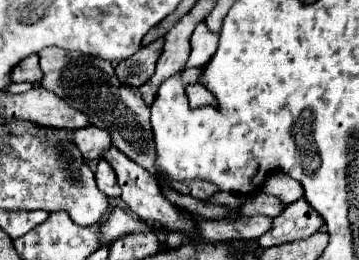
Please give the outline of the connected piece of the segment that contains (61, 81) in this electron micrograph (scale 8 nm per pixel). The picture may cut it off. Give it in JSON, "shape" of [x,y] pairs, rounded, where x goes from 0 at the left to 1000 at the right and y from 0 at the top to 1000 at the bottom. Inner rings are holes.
{"shape":[[[125,181],[109,204],[109,250],[120,265],[120,304],[109,312],[114,335],[148,350],[159,373],[181,381],[203,419],[237,435],[253,465],[253,481],[292,496],[309,519],[315,558],[348,588],[365,619],[376,619],[382,635],[404,642],[448,719],[476,719],[493,742],[510,750],[532,750],[549,765],[582,765],[593,758],[610,719],[588,696],[571,688],[521,688],[521,696],[487,696],[471,673],[448,665],[432,635],[437,612],[437,573],[432,573],[432,542],[426,542],[426,504],[421,504],[421,473],[415,473],[415,412],[404,404],[387,342],[376,335],[348,335],[320,273],[315,273],[315,242],[276,227],[276,219],[253,219],[253,212],[231,212],[214,196],[187,196],[170,181]]]}

